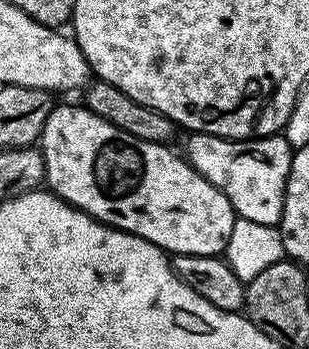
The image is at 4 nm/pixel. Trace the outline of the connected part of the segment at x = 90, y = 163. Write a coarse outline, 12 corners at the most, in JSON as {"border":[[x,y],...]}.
{"border":[[50,111],[51,194],[167,255],[221,255],[234,208],[169,145]]}

